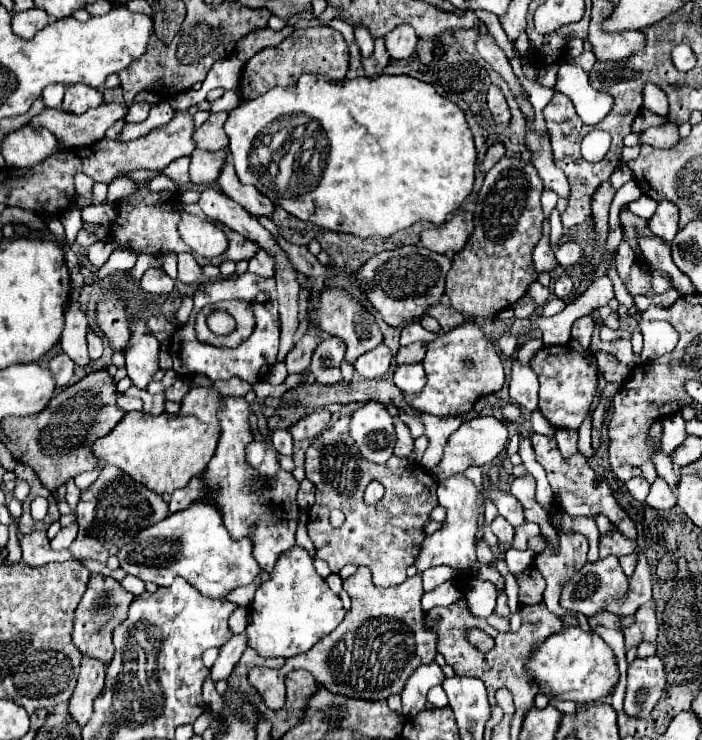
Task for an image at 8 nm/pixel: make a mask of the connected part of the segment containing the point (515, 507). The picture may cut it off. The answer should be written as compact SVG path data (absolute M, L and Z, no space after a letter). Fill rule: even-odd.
M483 490L483 500L487 500L487 498L495 502L499 514L505 520L509 520L511 526L521 526L521 524L527 522L525 520L525 510L523 510L521 502L515 496L499 492L499 490Z

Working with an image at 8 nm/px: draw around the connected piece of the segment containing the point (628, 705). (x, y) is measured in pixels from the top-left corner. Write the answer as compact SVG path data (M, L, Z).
M649 656L645 660L637 658L627 672L627 694L623 710L631 716L649 714L651 708L661 698L663 686L665 686L663 662L657 656Z

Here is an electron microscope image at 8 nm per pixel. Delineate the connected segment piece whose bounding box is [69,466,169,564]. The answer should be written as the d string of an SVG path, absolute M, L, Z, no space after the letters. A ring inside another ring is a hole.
M107 466L101 470L95 484L87 488L87 492L81 492L81 500L77 506L79 534L71 544L69 552L79 562L97 560L105 564L109 556L115 556L121 550L121 546L129 544L141 530L161 522L167 516L167 504L159 494L153 494L145 486L133 482L115 466Z

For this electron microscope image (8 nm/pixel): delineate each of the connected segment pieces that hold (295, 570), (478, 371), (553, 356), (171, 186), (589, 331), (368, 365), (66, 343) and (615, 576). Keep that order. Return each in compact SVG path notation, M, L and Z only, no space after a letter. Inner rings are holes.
M295 544L279 556L269 572L269 580L261 582L261 586L255 590L255 598L249 606L251 622L245 632L249 636L249 646L261 656L291 658L307 652L341 624L345 616L343 602L315 572L313 561L313 556L303 546Z
M471 322L429 342L425 360L421 364L427 374L427 384L419 394L405 394L405 402L417 412L427 412L439 418L461 416L469 412L479 396L501 390L505 382L503 362L495 342L489 342L487 336ZM463 358L469 358L475 364L475 368L465 368Z
M549 346L539 350L531 358L531 368L539 376L539 410L555 428L573 428L577 430L589 412L597 386L597 368L595 360L589 364L585 356L569 346Z
M162 173L150 181L149 189L151 192L162 191L166 189L178 191L177 185Z
M583 316L583 318L579 318L579 320L573 324L573 328L571 328L571 338L575 338L583 348L589 348L589 340L591 340L591 336L593 336L593 332L595 332L595 326L597 326L595 318Z
M381 344L375 350L367 352L365 356L359 356L355 362L355 370L363 376L363 378L381 378L383 374L387 374L389 366L391 366L391 350Z
M71 302L69 308L65 310L65 330L61 336L61 348L77 366L85 366L89 362L85 332L87 332L85 312L81 310L79 302Z
M607 556L607 558L601 558L597 564L585 564L565 586L563 586L563 592L561 592L561 606L565 606L567 610L573 610L573 612L581 612L585 614L587 618L599 614L605 610L607 602L611 598L625 598L629 592L629 578L625 576L621 564L619 564L619 558L617 556Z

